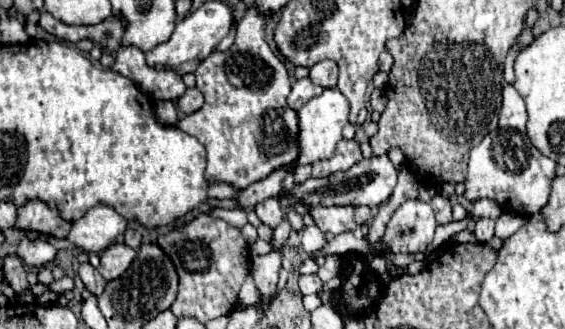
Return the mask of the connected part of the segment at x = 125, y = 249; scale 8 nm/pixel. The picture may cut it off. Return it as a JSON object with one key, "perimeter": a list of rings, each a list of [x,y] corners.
{"perimeter":[[[111,244],[99,256],[101,256],[99,272],[109,282],[113,278],[119,278],[131,266],[133,258],[137,256],[137,250],[129,248],[127,244]]]}

